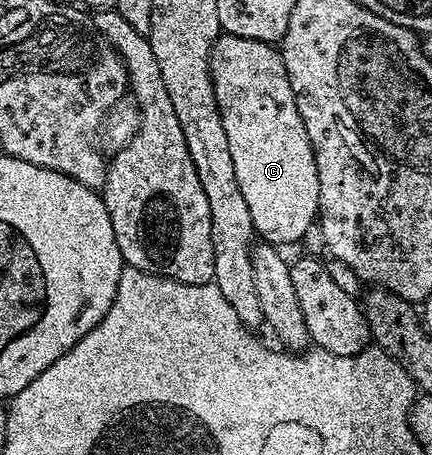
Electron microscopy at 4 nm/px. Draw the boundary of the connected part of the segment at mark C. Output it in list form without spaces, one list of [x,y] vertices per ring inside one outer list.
[[[222,34],[213,44],[209,69],[215,102],[219,106],[219,118],[223,118],[223,130],[227,130],[227,142],[231,145],[235,178],[239,182],[239,190],[243,190],[247,210],[251,210],[254,233],[264,243],[274,246],[304,241],[307,230],[317,218],[319,174],[303,118],[299,118],[299,106],[295,106],[295,94],[291,90],[280,51],[274,45],[258,40]]]

